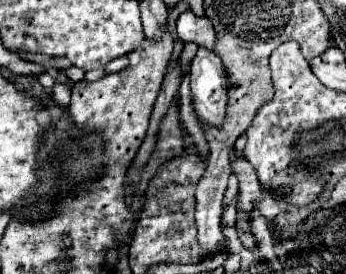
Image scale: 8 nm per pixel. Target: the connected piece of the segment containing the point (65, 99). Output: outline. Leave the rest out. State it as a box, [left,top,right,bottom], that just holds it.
[53,73,71,107]

